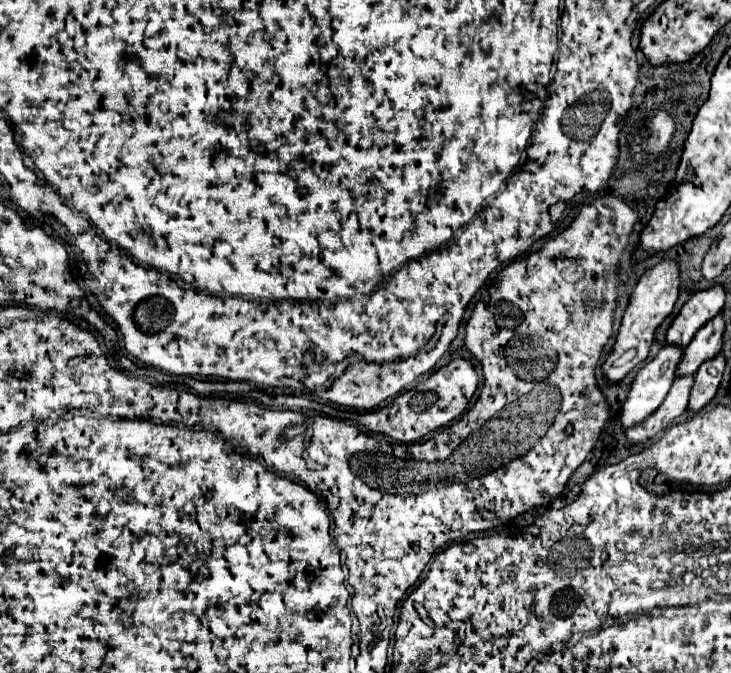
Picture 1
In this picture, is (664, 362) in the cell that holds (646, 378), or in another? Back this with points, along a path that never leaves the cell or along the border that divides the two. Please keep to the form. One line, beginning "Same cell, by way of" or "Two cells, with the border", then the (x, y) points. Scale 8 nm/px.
Same cell, by way of (655, 368)

